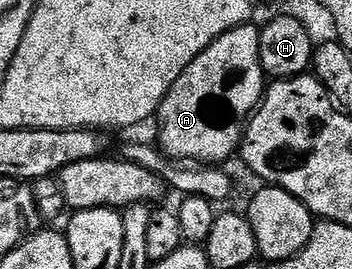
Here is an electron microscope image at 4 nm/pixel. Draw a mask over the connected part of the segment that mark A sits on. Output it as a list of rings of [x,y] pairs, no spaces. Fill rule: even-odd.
[[[255,24],[240,25],[226,35],[219,37],[210,47],[206,47],[182,71],[180,78],[170,87],[158,110],[160,117],[159,148],[165,158],[176,163],[199,163],[204,167],[220,167],[232,156],[237,156],[242,145],[246,122],[256,112],[265,92],[266,78],[260,66],[258,47],[260,46],[260,29]]]

